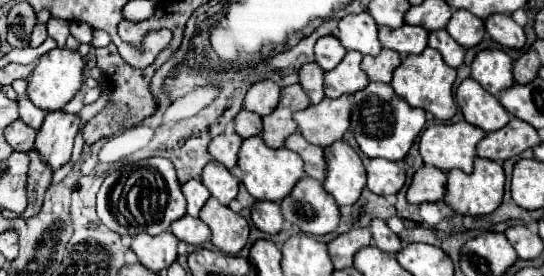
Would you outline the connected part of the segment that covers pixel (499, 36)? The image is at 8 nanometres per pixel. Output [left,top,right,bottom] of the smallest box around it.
[484,16,526,50]

